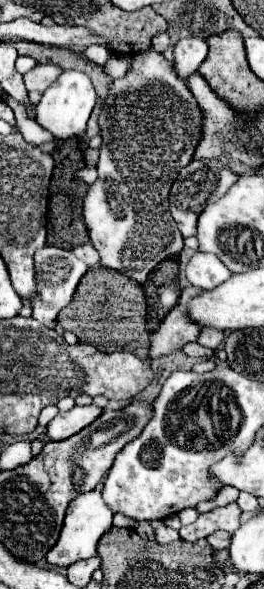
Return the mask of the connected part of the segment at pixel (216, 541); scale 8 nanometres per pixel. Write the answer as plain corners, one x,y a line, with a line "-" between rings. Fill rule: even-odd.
218,531
218,533
212,533
212,535
208,537
208,543
210,543
214,549
228,549
230,539
232,539
230,533
226,533
226,531

